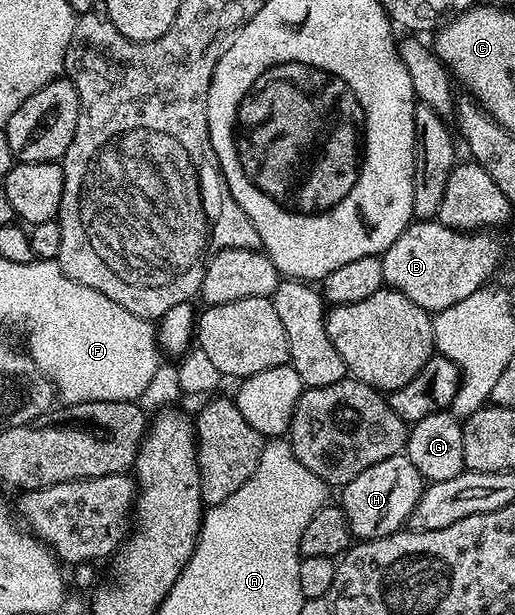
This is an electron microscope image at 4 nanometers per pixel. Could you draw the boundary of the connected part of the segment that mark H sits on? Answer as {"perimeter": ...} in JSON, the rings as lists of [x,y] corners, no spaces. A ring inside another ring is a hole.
{"perimeter":[[[404,454],[383,458],[383,462],[367,466],[363,474],[355,474],[355,478],[351,478],[351,482],[340,489],[339,506],[345,512],[350,533],[362,541],[378,540],[402,531],[415,510],[425,485],[426,481],[421,479],[419,470],[415,470],[415,462],[411,462]]]}

